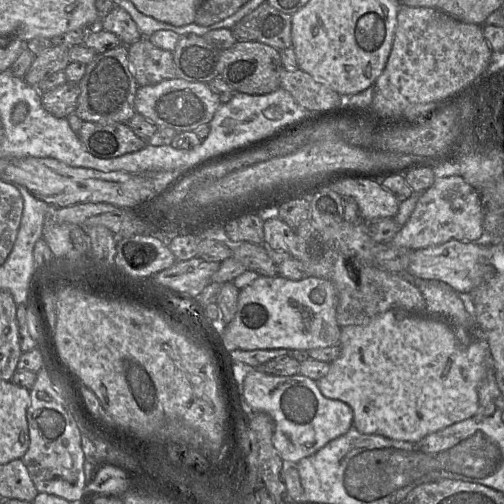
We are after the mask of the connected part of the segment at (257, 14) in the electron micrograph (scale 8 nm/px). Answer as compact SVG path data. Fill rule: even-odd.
M267 1L238 21L231 31L237 41L254 41L277 50L292 47L292 16L273 8Z

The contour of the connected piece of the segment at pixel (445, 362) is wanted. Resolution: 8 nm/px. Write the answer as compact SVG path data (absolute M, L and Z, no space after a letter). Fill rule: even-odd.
M391 309L362 325L344 326L340 336L340 356L330 363L326 376L317 380L321 393L330 399L341 400L353 410L353 426L362 434L381 435L392 440L415 442L425 436L445 429L477 414L479 408L478 387L490 366L490 348L483 338L475 338L475 329L457 327L435 314L410 312L405 309Z

